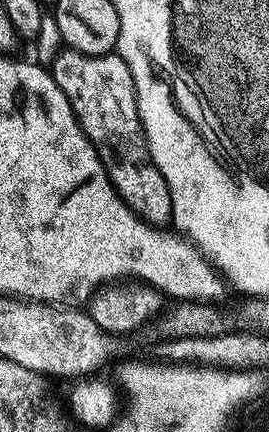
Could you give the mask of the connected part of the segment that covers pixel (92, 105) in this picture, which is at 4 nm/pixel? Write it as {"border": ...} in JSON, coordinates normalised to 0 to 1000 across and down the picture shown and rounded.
{"border":[[[234,116],[186,146],[193,176],[230,215],[245,215],[297,294],[357,338],[431,442],[524,505],[584,521],[621,519],[639,505],[632,438],[617,410],[602,410],[587,382],[565,370],[528,310],[502,183],[468,141],[431,123],[323,127],[301,118]]]}

